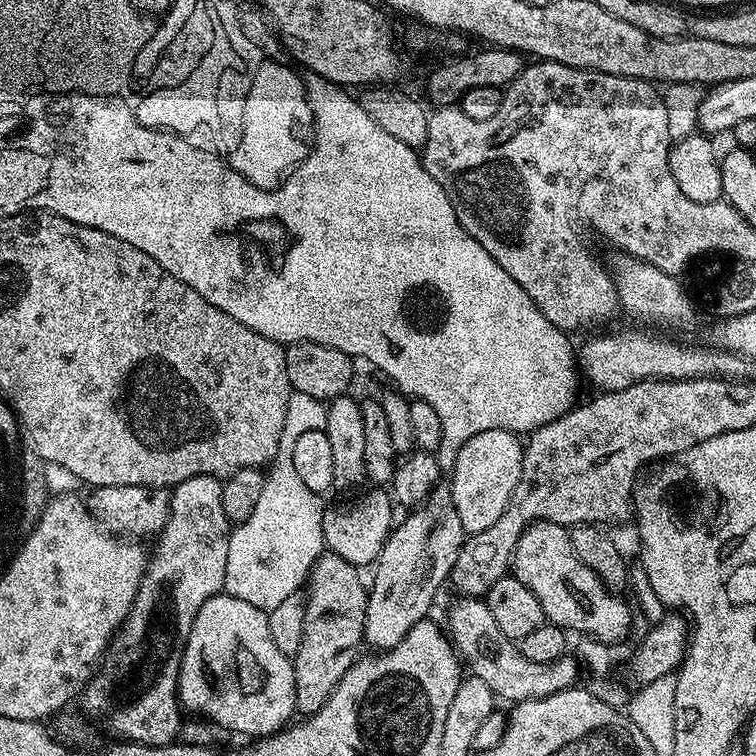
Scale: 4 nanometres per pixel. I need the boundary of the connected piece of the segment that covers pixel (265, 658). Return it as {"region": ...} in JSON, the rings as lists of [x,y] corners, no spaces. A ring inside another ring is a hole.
{"region":[[[227,594],[207,600],[202,610],[198,610],[198,618],[194,618],[190,638],[182,654],[178,699],[187,711],[189,708],[192,714],[221,724],[229,733],[245,732],[251,738],[263,738],[281,731],[296,712],[296,679],[293,661],[282,654],[274,638],[270,638],[268,612]]]}

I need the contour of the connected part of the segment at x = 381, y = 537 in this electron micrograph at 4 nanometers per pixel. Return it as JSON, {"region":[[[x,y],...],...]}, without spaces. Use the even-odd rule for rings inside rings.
{"region":[[[370,488],[360,498],[340,506],[329,505],[323,514],[323,536],[329,551],[359,568],[375,563],[393,529],[391,495],[382,488]]]}

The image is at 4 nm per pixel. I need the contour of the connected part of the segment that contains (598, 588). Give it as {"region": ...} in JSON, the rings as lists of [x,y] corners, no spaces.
{"region":[[[537,520],[535,524],[529,524],[516,543],[510,572],[518,578],[518,582],[523,582],[533,592],[538,602],[542,602],[545,621],[557,624],[569,633],[585,632],[586,635],[593,636],[593,641],[612,646],[617,643],[615,640],[620,640],[627,634],[628,627],[632,624],[632,612],[628,609],[627,602],[620,594],[613,594],[598,578],[598,574],[594,574],[594,570],[590,570],[590,566],[586,566],[586,562],[576,556],[569,529],[563,524],[549,520]]]}

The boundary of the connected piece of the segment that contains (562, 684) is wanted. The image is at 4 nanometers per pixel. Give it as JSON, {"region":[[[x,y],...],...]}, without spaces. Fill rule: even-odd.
{"region":[[[460,596],[456,598],[456,601],[452,604],[452,609],[448,612],[448,628],[446,624],[446,632],[461,661],[466,665],[467,671],[471,675],[482,678],[490,686],[494,696],[501,701],[504,699],[512,700],[511,702],[519,702],[533,700],[534,698],[546,698],[550,694],[558,694],[558,690],[566,690],[577,683],[577,661],[575,659],[572,661],[571,655],[566,654],[554,662],[530,662],[527,660],[520,652],[517,641],[506,638],[506,634],[502,634],[502,629],[499,628],[498,622],[494,622],[494,614],[490,614],[487,599],[475,596]]]}

